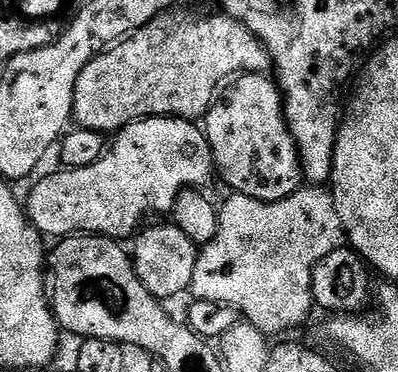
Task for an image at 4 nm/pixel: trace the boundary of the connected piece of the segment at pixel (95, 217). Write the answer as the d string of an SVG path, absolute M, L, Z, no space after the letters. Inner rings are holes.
M146 117L120 129L112 141L115 142L104 148L101 159L89 163L89 167L60 168L59 173L41 178L32 187L27 201L25 197L25 212L40 235L51 239L72 235L130 238L150 213L170 214L181 190L203 187L213 177L207 134L195 121Z

